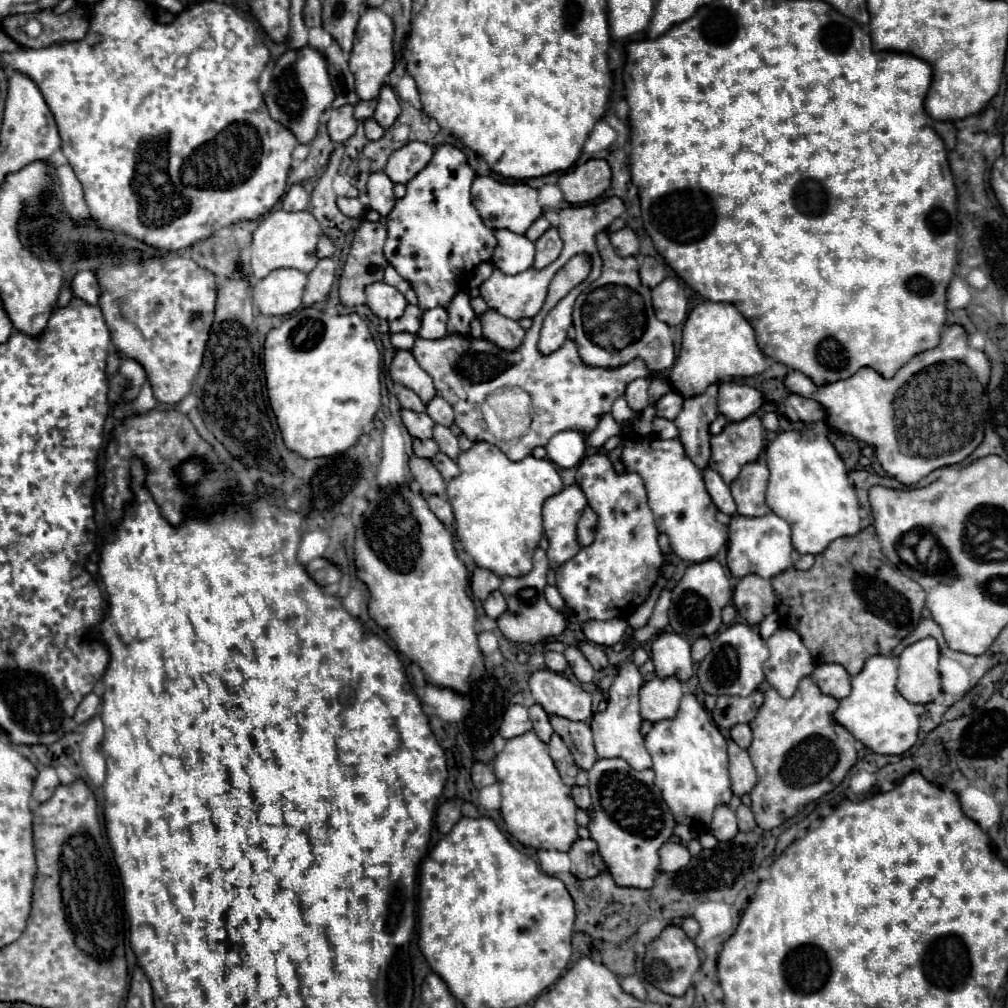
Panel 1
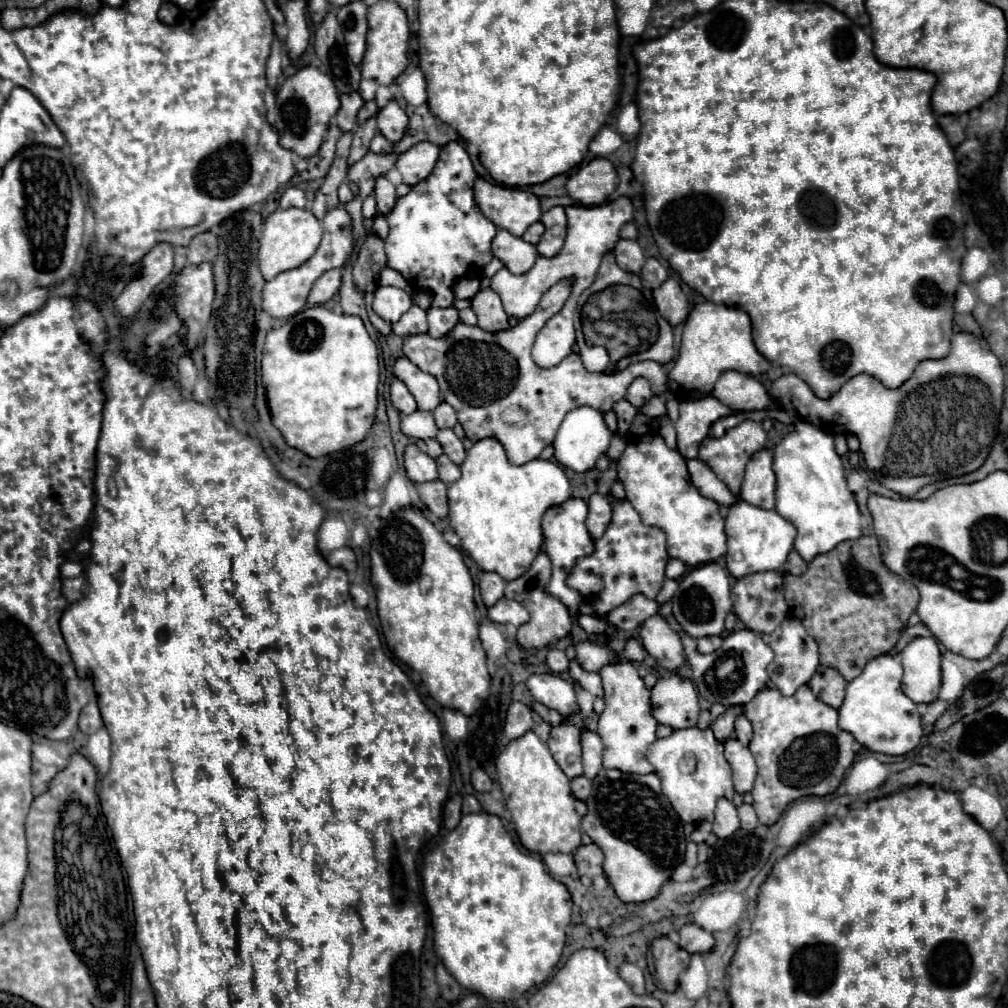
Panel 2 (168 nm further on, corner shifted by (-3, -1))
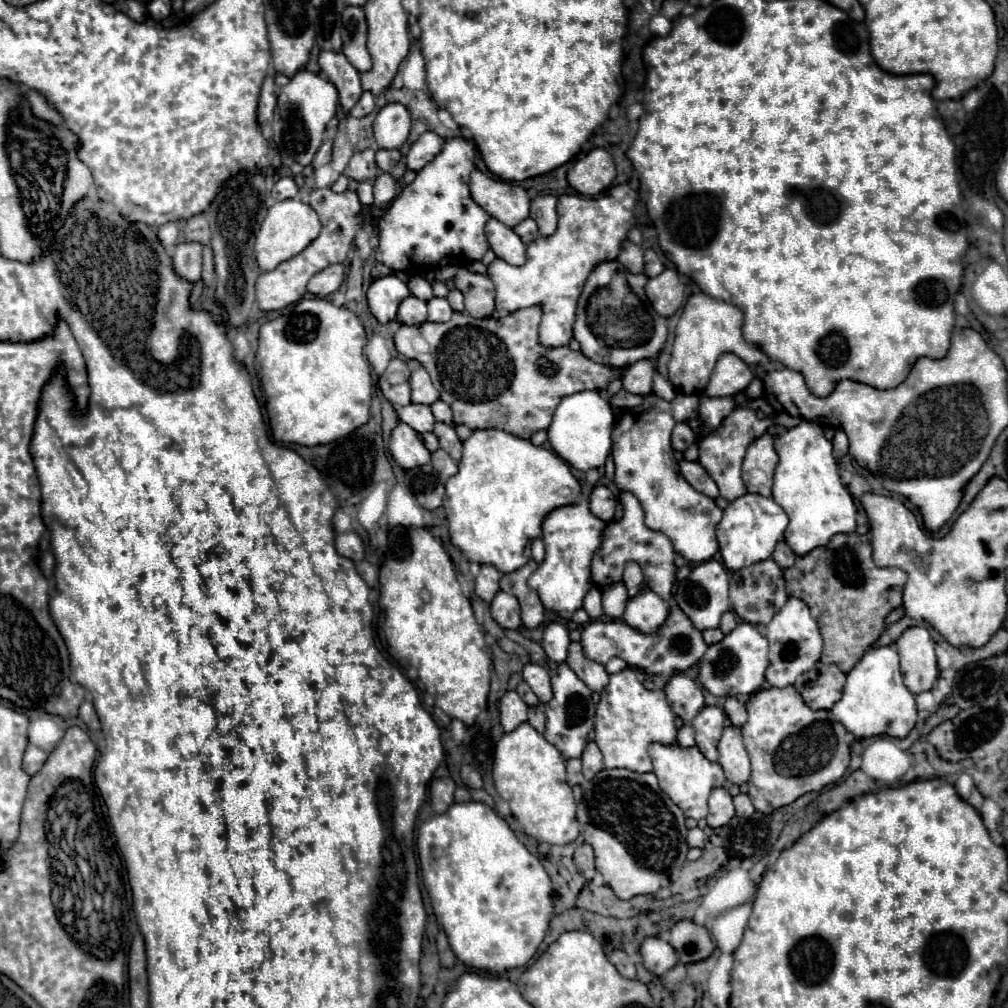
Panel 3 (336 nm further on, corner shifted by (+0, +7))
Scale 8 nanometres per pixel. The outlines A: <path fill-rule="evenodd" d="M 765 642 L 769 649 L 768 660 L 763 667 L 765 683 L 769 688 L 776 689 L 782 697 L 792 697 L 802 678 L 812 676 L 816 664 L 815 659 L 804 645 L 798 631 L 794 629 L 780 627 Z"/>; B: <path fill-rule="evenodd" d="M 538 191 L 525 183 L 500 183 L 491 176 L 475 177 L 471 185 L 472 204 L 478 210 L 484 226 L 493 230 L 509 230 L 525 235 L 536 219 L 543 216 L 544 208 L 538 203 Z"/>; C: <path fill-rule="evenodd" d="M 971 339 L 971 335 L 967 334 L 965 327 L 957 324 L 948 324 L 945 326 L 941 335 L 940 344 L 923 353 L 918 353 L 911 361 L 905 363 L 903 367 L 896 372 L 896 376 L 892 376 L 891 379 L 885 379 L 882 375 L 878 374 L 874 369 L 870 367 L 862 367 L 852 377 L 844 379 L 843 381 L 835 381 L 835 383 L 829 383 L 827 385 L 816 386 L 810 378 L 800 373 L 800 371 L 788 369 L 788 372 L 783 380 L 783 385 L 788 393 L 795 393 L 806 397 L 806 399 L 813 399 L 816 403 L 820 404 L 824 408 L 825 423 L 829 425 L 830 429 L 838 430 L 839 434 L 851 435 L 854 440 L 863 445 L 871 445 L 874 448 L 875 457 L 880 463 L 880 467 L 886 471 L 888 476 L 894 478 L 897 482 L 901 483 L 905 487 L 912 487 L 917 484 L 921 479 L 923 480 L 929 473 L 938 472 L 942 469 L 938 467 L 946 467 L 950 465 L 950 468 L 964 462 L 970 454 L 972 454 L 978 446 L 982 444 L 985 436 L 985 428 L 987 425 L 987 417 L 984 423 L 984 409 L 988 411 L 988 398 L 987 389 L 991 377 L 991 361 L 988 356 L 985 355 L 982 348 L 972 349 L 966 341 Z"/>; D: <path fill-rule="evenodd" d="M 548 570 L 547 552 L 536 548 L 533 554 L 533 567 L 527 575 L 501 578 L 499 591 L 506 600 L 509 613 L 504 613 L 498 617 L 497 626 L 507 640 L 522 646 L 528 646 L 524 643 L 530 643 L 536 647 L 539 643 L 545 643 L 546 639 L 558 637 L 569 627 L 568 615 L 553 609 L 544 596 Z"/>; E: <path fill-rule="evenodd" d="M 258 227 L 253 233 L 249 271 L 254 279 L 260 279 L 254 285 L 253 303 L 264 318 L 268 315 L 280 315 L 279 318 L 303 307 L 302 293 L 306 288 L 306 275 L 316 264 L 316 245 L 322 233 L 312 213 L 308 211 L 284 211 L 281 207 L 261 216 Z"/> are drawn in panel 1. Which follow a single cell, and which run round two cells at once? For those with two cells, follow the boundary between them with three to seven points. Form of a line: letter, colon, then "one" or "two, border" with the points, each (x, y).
A: one
B: one
C: one
D: one
E: two, border (303, 273), (296, 268), (280, 267), (275, 268), (260, 279)

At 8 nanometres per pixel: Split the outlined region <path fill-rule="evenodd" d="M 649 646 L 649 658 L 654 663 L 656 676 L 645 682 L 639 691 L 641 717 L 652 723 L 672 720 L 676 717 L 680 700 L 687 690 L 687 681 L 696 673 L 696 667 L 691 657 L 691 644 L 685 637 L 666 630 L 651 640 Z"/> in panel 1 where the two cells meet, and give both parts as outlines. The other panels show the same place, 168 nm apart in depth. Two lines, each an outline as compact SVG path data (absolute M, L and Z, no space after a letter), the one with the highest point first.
M666 630L660 632L649 645L650 660L660 679L676 677L683 685L694 677L696 667L691 657L691 644L685 637Z
M653 677L639 691L641 717L652 723L674 719L686 690L676 677Z

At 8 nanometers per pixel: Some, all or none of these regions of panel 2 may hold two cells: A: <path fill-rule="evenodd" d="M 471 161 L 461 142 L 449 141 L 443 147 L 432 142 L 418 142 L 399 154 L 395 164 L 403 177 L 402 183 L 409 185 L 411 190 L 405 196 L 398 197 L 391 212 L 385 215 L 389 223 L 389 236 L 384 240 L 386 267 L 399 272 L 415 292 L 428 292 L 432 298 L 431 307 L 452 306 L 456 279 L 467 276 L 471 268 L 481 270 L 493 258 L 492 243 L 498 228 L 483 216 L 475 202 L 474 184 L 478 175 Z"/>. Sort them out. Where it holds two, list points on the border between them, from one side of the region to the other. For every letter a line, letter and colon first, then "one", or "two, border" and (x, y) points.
A: two, border (441, 147), (430, 172), (410, 186)

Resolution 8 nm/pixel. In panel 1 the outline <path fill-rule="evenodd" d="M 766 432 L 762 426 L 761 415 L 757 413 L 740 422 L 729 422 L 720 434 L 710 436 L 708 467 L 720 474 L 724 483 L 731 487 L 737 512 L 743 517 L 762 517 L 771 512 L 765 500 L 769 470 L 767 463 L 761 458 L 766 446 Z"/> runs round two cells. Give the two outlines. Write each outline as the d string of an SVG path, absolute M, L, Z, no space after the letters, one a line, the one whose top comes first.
M760 413L740 422L729 422L718 435L710 436L708 467L721 475L730 486L746 463L761 459L765 441L765 428Z
M764 459L746 463L731 487L737 512L743 517L762 517L770 513L765 500L769 483L769 470Z

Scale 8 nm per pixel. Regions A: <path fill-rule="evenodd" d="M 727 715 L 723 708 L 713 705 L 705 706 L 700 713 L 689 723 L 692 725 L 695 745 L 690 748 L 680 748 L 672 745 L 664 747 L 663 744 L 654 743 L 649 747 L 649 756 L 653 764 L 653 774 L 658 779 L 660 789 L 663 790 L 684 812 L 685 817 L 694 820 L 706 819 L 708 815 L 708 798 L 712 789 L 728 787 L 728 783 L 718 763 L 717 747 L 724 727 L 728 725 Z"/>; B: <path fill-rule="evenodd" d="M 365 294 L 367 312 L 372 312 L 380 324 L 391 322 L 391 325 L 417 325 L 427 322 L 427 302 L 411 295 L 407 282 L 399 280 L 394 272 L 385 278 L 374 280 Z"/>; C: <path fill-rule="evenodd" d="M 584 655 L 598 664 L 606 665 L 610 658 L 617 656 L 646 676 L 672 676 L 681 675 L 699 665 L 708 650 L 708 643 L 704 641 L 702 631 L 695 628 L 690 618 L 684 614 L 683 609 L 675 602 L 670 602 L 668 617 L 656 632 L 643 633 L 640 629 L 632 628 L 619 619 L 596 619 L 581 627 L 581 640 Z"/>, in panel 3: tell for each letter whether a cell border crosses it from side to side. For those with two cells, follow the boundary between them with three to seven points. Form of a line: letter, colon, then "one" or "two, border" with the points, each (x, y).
A: two, border (695, 744), (710, 762), (717, 763)
B: two, border (410, 295), (398, 305), (394, 323)
C: one

